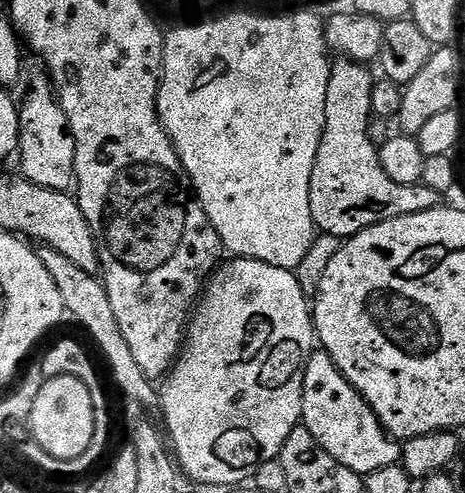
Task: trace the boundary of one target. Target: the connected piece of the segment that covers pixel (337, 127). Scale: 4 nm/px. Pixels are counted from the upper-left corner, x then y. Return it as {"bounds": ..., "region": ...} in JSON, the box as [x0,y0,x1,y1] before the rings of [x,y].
{"bounds":[309,62,440,241],"region":[[[336,62],[331,68],[325,93],[325,125],[317,149],[317,161],[309,181],[309,209],[316,228],[340,241],[367,227],[413,213],[425,213],[440,206],[440,192],[422,185],[401,185],[393,181],[379,164],[377,147],[366,136],[371,114],[373,75],[361,63]]]}

